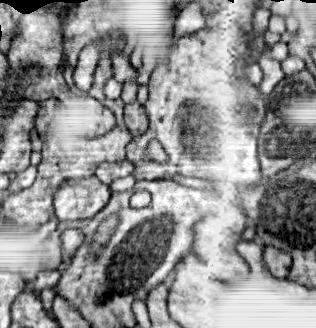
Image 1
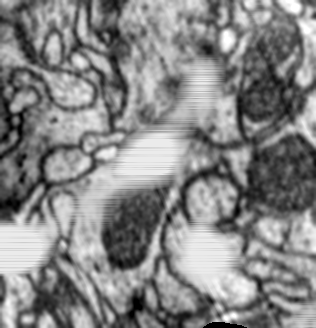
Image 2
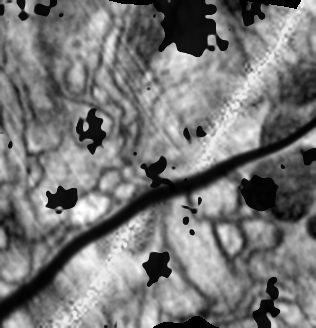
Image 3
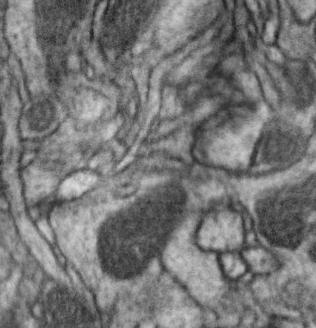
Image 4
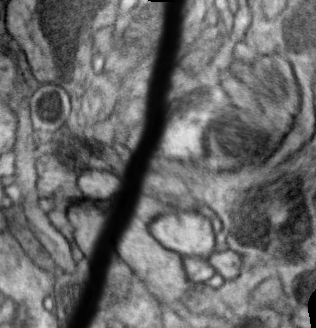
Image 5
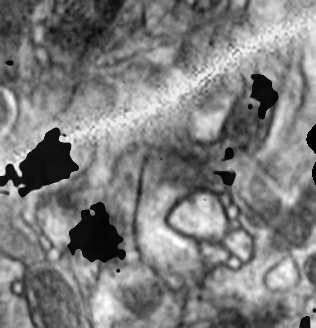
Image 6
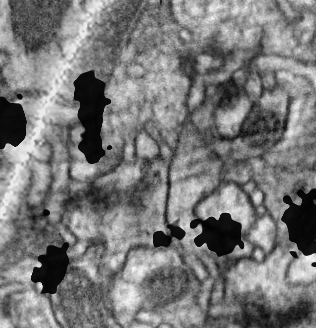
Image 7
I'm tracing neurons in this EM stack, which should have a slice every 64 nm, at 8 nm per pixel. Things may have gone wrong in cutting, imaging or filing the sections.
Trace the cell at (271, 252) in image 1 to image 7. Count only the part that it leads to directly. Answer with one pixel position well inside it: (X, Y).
(263, 236)

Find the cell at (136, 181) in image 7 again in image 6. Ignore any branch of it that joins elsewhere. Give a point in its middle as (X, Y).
(101, 171)

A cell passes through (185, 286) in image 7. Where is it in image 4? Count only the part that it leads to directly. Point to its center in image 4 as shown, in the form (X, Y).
(127, 315)

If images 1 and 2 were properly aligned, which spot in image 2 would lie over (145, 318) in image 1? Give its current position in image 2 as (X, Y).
(150, 285)

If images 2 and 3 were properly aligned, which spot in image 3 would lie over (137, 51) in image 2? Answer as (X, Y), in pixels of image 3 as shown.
(158, 95)

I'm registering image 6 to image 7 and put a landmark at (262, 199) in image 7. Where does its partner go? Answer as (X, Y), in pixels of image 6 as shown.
(237, 213)

